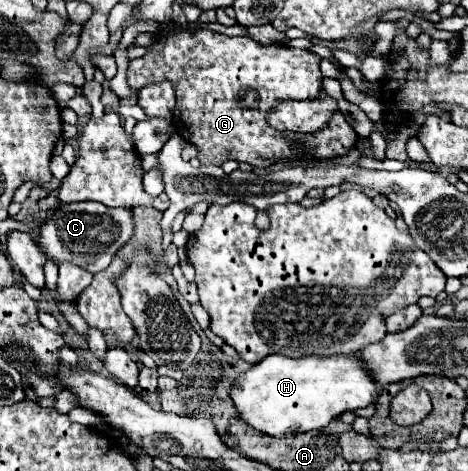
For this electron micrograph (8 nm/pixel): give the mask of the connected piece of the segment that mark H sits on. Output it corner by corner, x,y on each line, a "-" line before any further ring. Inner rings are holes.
270,354
236,376
230,398
248,426
260,434
278,438
324,428
342,412
354,412
376,402
378,392
378,384
354,354
336,358
306,356
300,360

